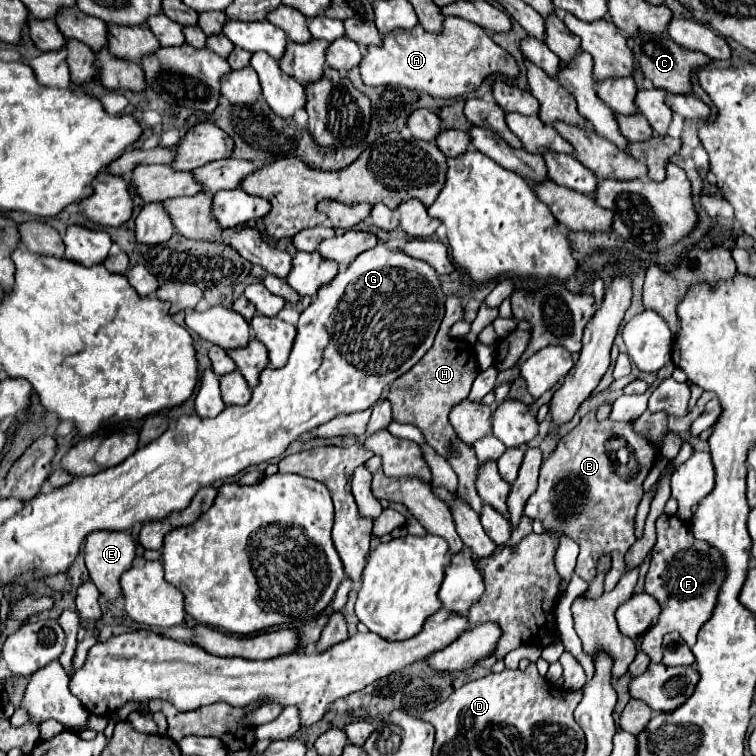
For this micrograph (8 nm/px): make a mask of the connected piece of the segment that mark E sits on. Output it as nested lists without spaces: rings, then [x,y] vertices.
[[[92,532],[84,544],[86,568],[100,594],[112,602],[122,596],[120,576],[132,568],[136,546],[128,532]]]

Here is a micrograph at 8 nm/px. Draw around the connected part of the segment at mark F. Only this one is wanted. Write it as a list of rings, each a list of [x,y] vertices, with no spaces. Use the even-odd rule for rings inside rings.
[[[662,514],[656,520],[658,540],[652,548],[650,568],[646,574],[646,592],[654,596],[662,608],[658,622],[642,636],[642,650],[650,656],[652,662],[662,660],[662,638],[668,632],[680,632],[688,646],[696,644],[696,634],[712,616],[716,608],[716,598],[720,584],[726,578],[726,568],[722,554],[704,540],[694,538],[690,524],[682,522],[678,516]],[[686,552],[686,558],[678,558]]]

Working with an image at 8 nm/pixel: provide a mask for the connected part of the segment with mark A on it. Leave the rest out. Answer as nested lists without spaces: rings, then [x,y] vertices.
[[[446,16],[440,34],[430,34],[420,24],[412,30],[392,30],[384,36],[380,48],[368,46],[360,62],[360,72],[368,86],[404,86],[408,90],[432,94],[432,98],[470,94],[478,90],[490,74],[504,74],[510,80],[520,74],[516,60],[502,50],[484,28],[458,16]]]

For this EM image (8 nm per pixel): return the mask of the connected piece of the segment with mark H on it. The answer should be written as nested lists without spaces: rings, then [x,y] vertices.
[[[448,296],[444,308],[446,308],[446,314],[444,314],[440,330],[434,338],[432,350],[424,358],[420,358],[420,362],[416,366],[412,366],[412,370],[408,370],[408,374],[402,374],[400,378],[396,378],[396,382],[392,382],[388,400],[392,402],[392,418],[400,424],[418,426],[422,430],[426,442],[440,456],[444,456],[448,460],[452,470],[458,474],[458,492],[456,494],[460,498],[464,498],[464,502],[468,502],[468,506],[472,506],[472,510],[476,510],[480,514],[484,504],[476,492],[476,474],[478,474],[476,452],[472,446],[464,446],[464,442],[456,436],[456,432],[452,430],[452,426],[448,422],[448,414],[450,414],[452,406],[456,406],[458,402],[462,402],[468,396],[470,386],[478,374],[478,364],[476,364],[476,356],[474,356],[474,346],[466,344],[464,340],[448,338],[450,326],[462,318],[460,300],[456,296]]]

